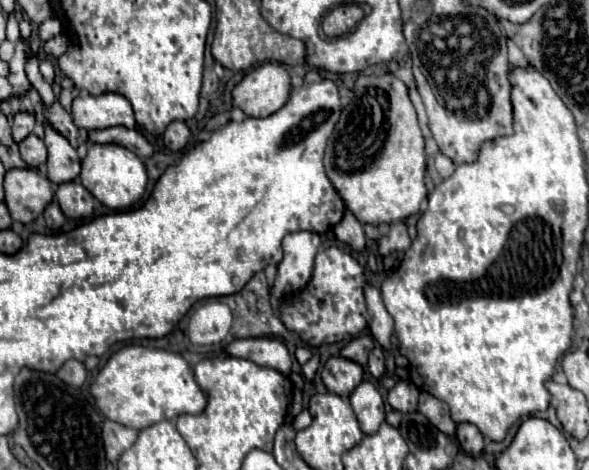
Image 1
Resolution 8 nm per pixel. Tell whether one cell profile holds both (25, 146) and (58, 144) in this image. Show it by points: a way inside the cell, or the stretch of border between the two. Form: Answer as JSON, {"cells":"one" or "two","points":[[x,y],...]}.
{"cells":"two","points":[[43,139],[43,142],[45,143],[47,149],[47,163],[43,168]]}

